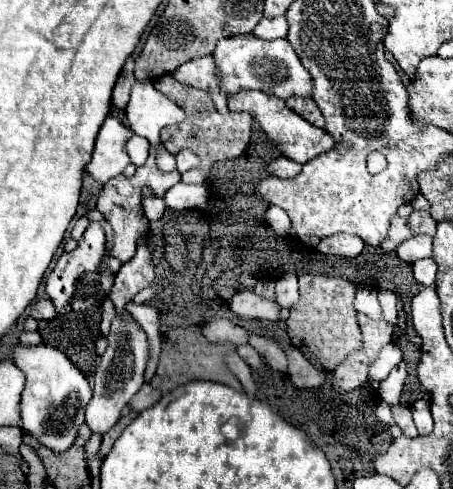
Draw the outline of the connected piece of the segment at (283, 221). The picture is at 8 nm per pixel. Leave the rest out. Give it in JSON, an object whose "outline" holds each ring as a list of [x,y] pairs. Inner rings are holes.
{"outline":[[[270,207],[268,211],[266,211],[266,219],[267,223],[276,231],[282,231],[282,235],[288,235],[288,233],[292,233],[292,223],[290,223],[290,219],[288,219],[288,215],[286,215],[286,211],[282,209],[282,207]]]}

